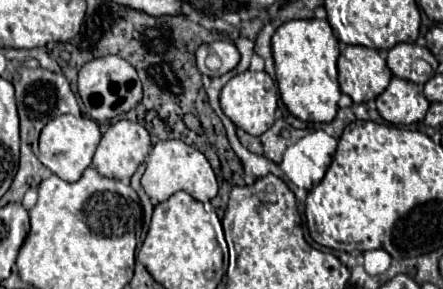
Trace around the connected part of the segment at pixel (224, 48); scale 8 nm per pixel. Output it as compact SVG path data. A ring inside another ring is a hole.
M216 40L212 44L202 44L198 50L196 50L196 64L198 64L198 70L210 78L216 78L216 76L224 76L226 72L230 72L236 64L240 62L240 52L236 50L236 46L232 42L226 42L226 40ZM208 54L216 54L222 62L222 66L218 70L210 70L206 66L206 58Z

